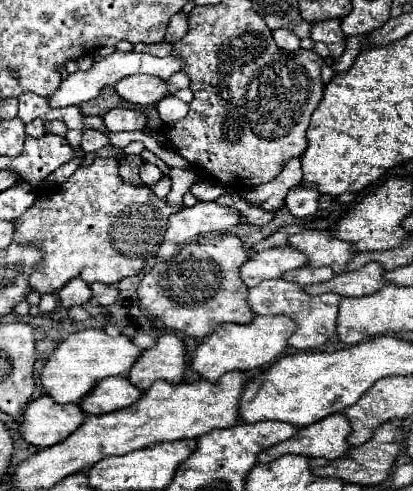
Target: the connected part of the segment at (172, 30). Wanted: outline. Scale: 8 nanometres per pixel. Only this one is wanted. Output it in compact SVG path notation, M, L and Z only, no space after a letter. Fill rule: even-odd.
M180 11L180 13L176 13L176 15L170 19L164 41L166 41L166 43L176 43L176 41L180 41L180 39L186 35L186 31L188 31L188 13Z

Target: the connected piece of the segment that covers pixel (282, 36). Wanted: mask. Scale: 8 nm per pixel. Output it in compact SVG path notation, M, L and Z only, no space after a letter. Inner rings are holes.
M276 29L272 35L274 35L274 41L280 49L284 49L284 51L300 49L300 39L294 35L292 29Z

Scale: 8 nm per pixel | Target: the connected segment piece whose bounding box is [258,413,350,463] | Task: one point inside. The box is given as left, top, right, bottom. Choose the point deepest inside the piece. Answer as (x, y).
(327, 438)

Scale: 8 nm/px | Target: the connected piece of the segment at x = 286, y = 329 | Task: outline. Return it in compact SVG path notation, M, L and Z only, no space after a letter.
M262 315L262 317L254 317L248 325L218 325L190 355L190 367L206 381L216 381L218 377L222 377L228 371L252 371L252 369L262 369L270 363L274 363L280 353L286 349L288 345L288 337L294 331L294 323L292 319L288 319L286 315Z

